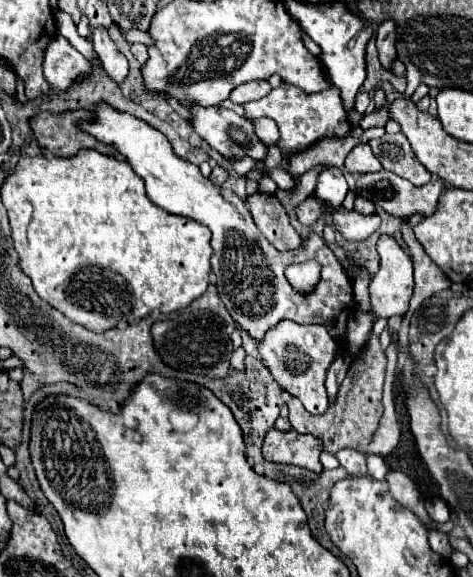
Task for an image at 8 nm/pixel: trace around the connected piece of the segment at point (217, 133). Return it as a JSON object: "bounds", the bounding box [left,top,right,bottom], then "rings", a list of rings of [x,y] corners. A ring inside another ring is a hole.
{"bounds":[189,106,267,162],"rings":[[[191,106],[189,108],[191,114],[193,114],[193,128],[195,132],[213,148],[217,150],[221,156],[225,156],[227,160],[235,162],[239,158],[253,158],[253,160],[259,160],[263,162],[267,158],[267,146],[257,138],[255,130],[253,130],[253,124],[251,120],[247,120],[245,116],[237,116],[233,110],[225,110],[225,108],[219,108],[219,106],[211,106],[211,108],[203,108],[203,106]]]}

